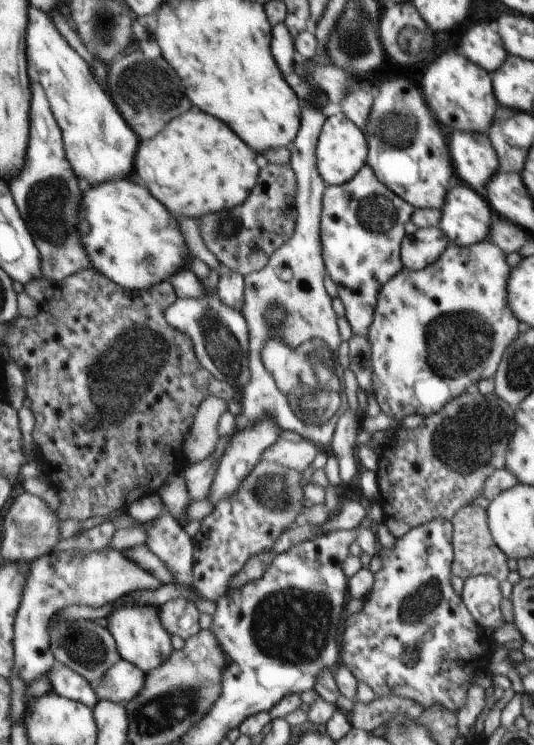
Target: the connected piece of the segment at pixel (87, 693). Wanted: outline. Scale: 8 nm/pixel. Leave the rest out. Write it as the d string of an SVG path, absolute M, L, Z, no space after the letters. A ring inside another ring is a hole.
M55 662L48 672L48 682L52 691L62 698L80 702L93 709L98 704L95 689L81 676L65 664Z

